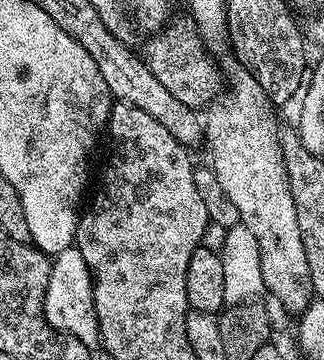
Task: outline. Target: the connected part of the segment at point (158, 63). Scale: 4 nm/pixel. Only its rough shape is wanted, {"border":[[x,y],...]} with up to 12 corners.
{"border":[[189,22],[145,40],[152,77],[184,105],[205,108],[224,87]]}

